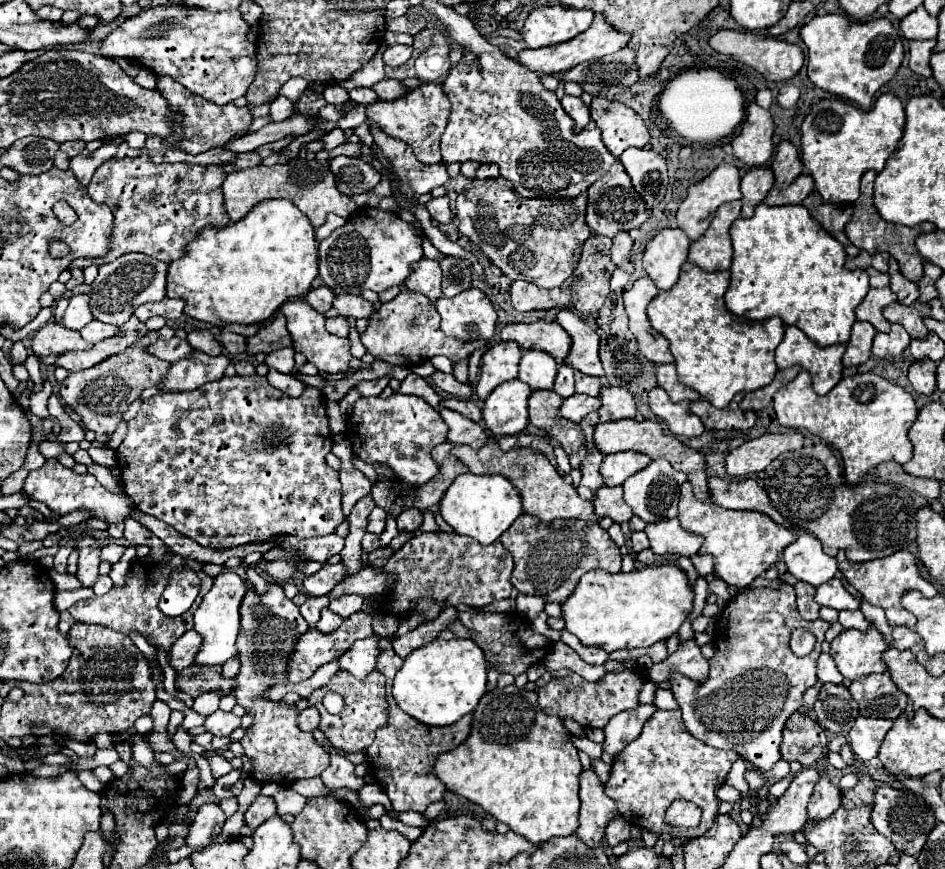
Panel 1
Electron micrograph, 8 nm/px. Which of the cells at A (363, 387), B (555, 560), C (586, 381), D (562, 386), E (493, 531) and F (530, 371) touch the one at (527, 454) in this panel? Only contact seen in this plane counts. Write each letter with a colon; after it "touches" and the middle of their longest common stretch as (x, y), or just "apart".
A: apart
B: touches (558, 518)
C: apart
D: apart
E: touches (506, 479)
F: apart

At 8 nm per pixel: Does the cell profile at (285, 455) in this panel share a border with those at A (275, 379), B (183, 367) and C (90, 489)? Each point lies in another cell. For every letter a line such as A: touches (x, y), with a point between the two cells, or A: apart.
A: touches (283, 391)
B: touches (193, 389)
C: touches (130, 499)

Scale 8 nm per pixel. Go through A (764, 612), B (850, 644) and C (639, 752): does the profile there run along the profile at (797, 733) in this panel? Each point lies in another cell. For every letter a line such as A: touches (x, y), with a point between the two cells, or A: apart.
A: touches (782, 732)
B: apart
C: apart

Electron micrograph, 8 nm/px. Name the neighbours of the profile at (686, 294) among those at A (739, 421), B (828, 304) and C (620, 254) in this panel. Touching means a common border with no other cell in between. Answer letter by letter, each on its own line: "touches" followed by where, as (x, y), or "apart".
A: touches (711, 403)
B: touches (743, 317)
C: apart

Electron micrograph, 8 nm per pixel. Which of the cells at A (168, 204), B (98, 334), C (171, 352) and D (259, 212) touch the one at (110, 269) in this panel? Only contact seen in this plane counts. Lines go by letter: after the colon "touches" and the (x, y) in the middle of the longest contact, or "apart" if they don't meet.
A: touches (139, 252)
B: touches (105, 322)
C: apart
D: touches (166, 280)

